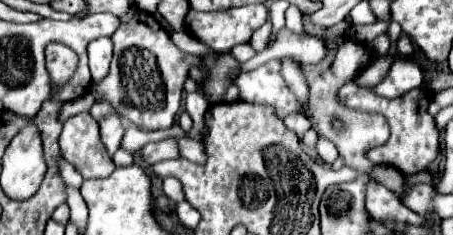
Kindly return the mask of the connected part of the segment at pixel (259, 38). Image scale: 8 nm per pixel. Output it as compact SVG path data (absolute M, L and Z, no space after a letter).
M265 22L261 28L257 28L249 40L249 44L255 48L255 50L263 50L267 48L267 42L269 42L269 32L271 32L271 24Z

